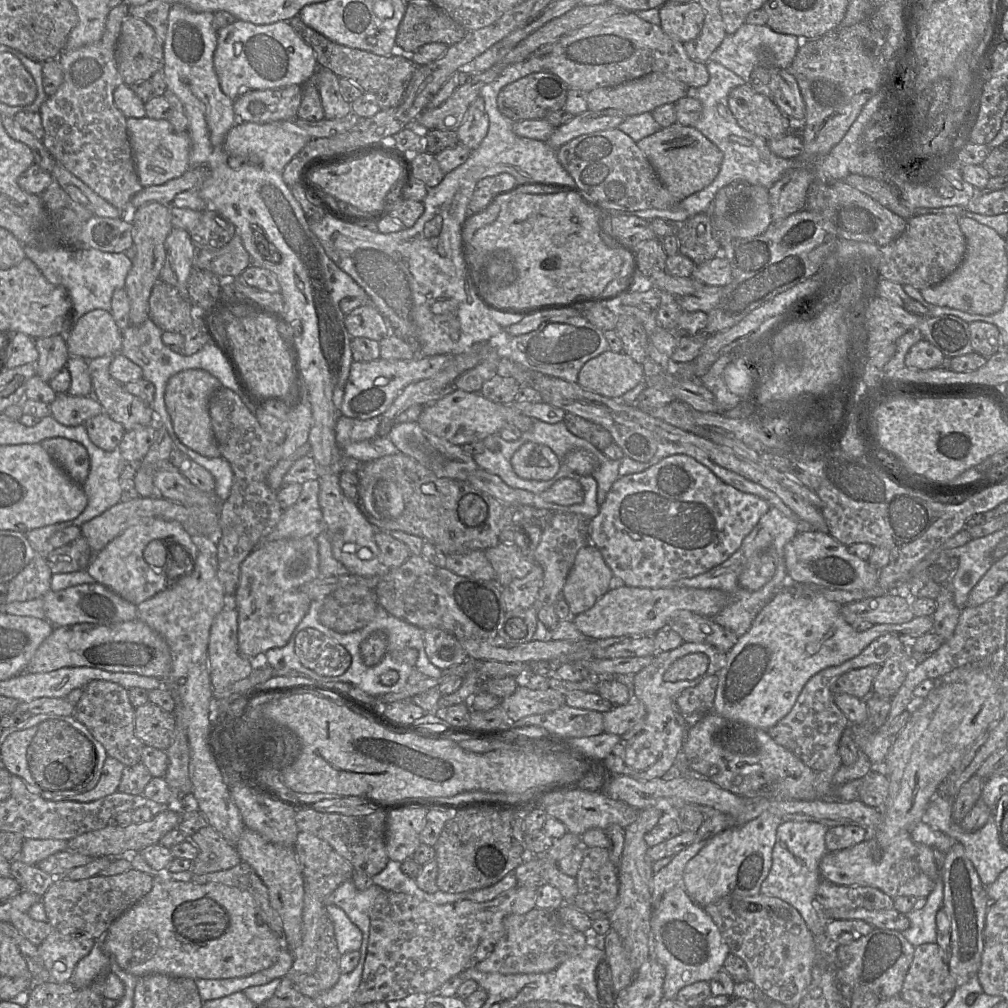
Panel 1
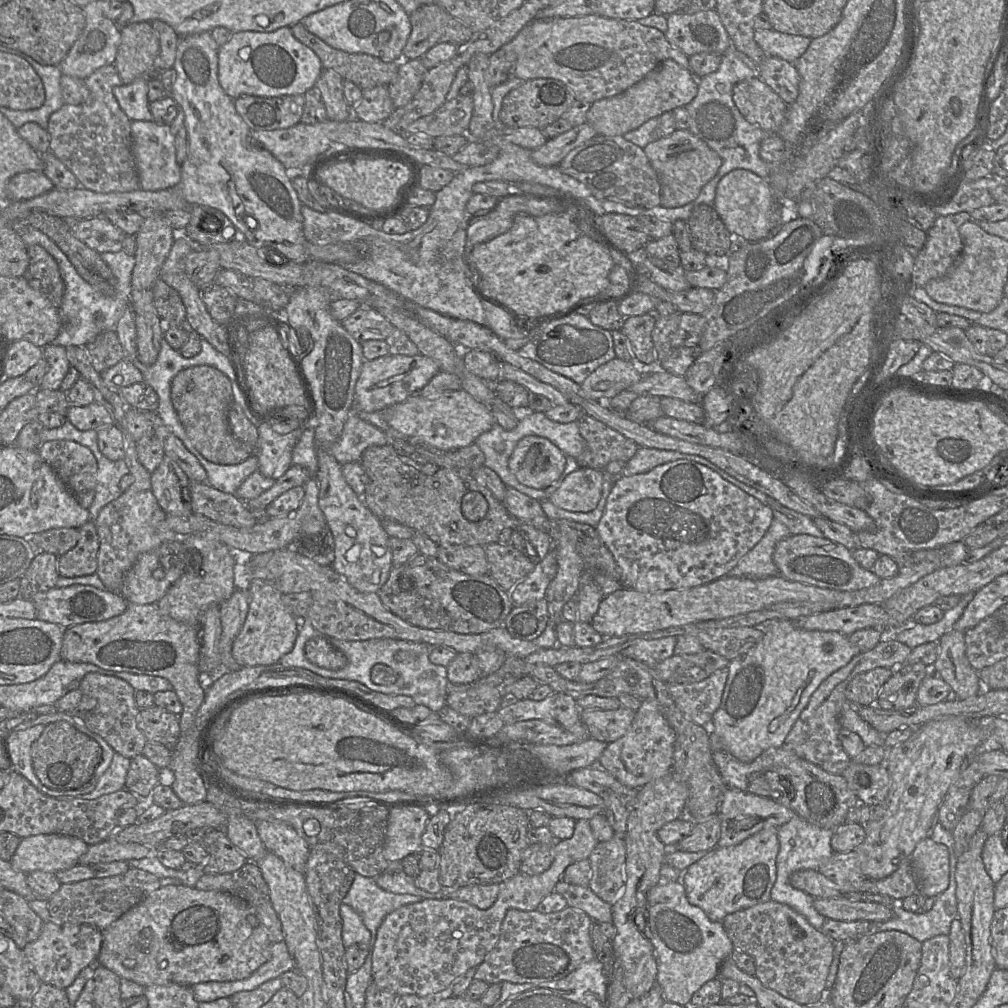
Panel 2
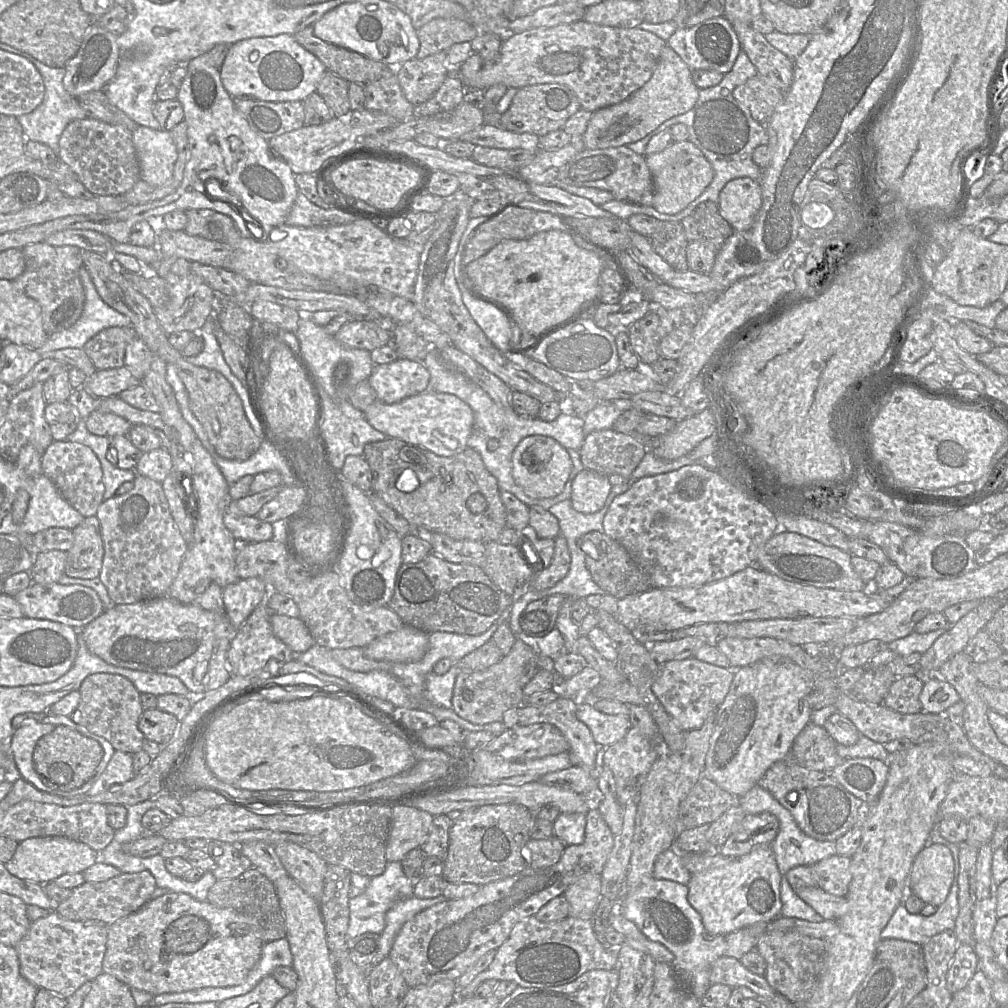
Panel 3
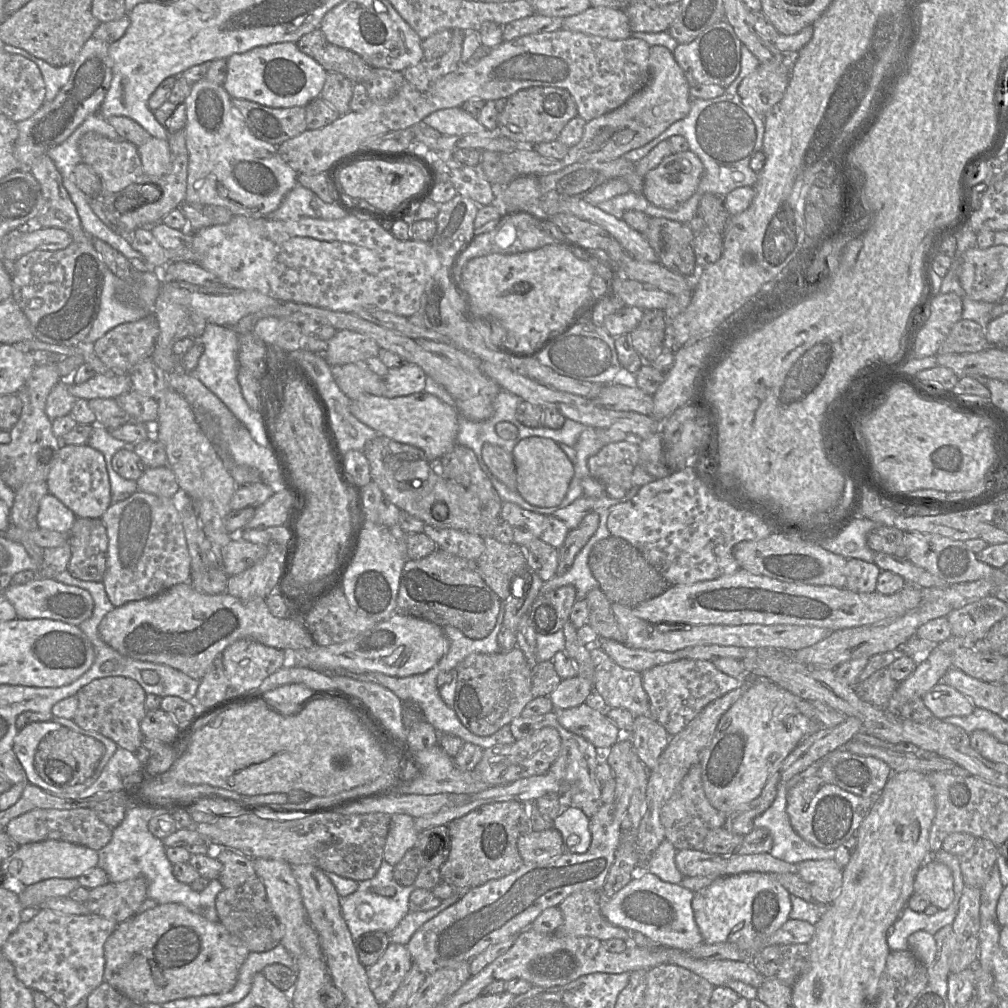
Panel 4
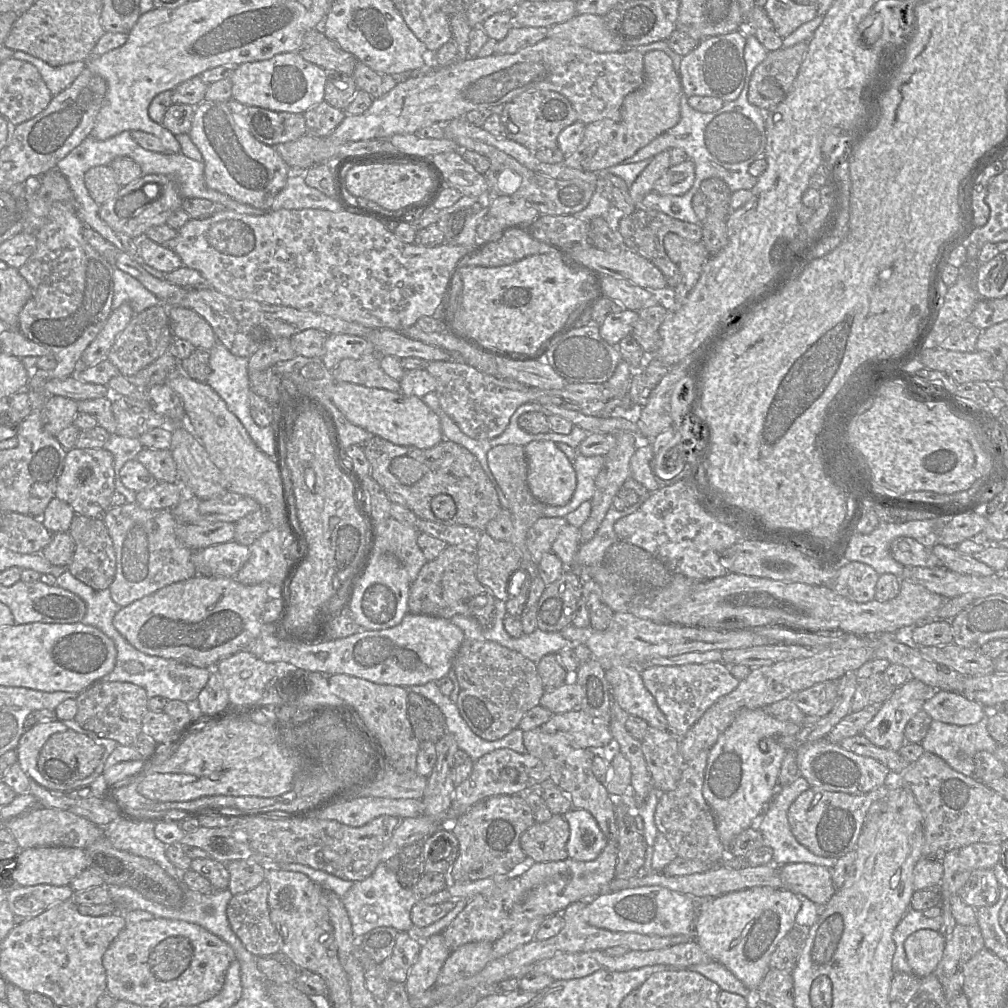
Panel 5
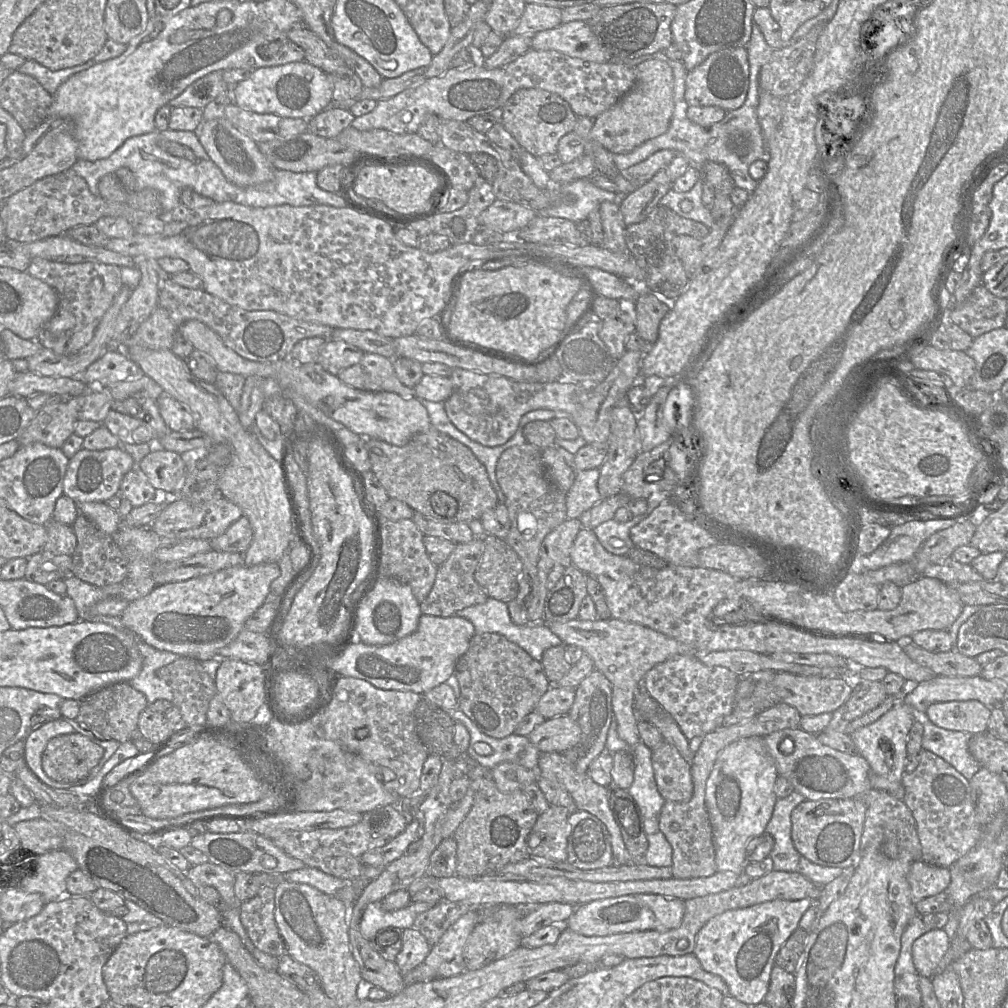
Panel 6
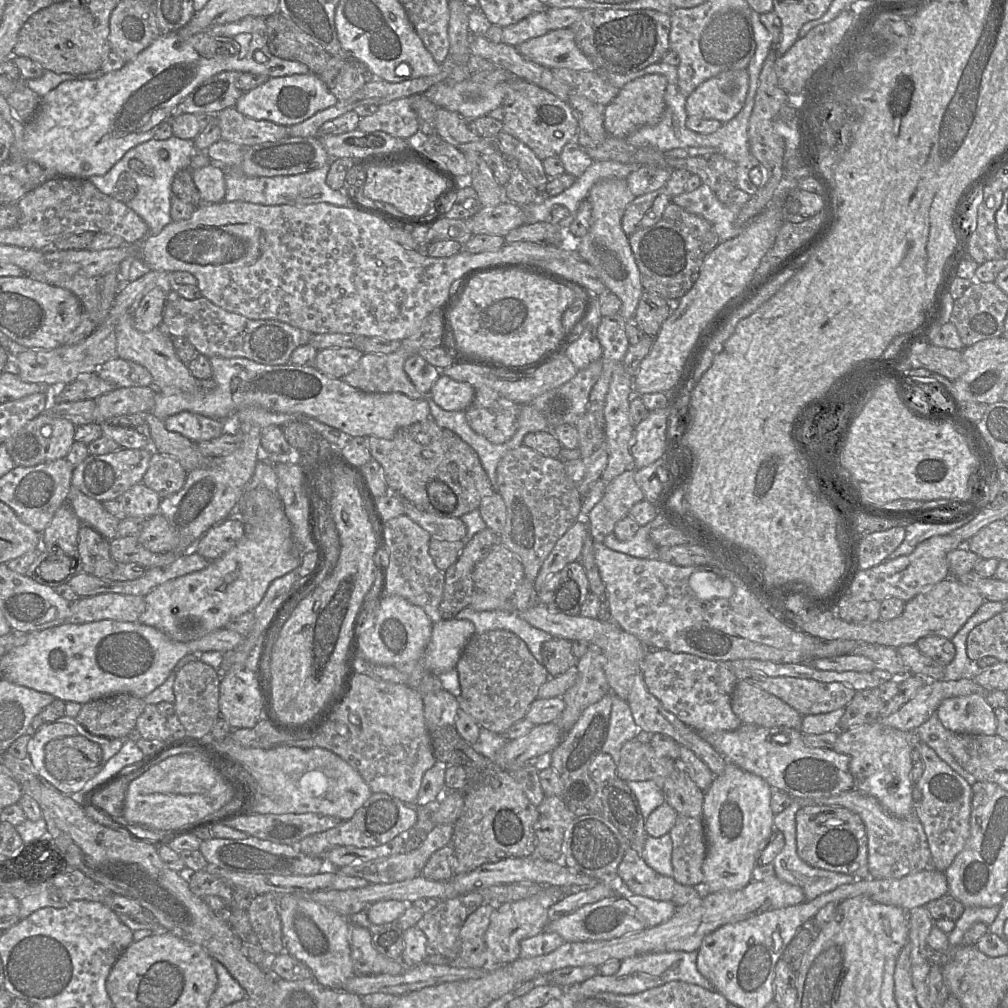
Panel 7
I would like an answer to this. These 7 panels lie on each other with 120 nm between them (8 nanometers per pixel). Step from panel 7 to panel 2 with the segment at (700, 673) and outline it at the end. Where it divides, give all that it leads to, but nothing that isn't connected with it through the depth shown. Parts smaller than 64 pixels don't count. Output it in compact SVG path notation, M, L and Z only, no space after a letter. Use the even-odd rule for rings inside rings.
M728 667L715 671L699 682L666 685L686 718L700 726L709 727L721 703L727 678Z

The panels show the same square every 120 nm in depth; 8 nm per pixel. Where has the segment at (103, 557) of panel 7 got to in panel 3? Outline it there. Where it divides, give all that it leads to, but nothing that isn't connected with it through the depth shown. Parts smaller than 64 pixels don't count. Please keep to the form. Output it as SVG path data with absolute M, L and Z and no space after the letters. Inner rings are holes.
M96 516L87 517L72 533L73 545L66 552L64 574L82 579L99 577L104 556L99 520Z

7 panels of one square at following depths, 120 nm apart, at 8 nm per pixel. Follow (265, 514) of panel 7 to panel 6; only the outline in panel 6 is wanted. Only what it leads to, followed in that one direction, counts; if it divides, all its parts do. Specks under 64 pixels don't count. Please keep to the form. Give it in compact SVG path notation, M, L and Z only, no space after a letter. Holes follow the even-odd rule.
M277 562L251 567L241 564L186 581L157 585L148 595L129 602L121 615L121 621L138 638L155 649L198 661L209 660L218 657L218 651L237 638L246 620L265 602L270 584L279 575Z

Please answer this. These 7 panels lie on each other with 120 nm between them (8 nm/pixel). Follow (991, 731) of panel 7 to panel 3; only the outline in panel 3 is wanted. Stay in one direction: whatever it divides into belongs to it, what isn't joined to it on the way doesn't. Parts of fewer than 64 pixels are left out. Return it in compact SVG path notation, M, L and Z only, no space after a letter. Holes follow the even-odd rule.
M938 675L924 677L919 701L924 713L942 713L960 701L957 691Z

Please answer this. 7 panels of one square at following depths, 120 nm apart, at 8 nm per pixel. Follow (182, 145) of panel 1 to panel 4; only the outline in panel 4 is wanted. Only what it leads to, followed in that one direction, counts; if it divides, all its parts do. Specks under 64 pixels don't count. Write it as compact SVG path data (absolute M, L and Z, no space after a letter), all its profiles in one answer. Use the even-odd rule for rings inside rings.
M151 137L137 149L143 167L143 174L161 177L169 172L171 152L168 140Z

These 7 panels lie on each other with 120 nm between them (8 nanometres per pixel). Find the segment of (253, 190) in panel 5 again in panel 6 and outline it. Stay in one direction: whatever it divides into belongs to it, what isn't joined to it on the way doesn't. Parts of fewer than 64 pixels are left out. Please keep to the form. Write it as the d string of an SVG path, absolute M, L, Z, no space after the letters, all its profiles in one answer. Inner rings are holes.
M225 117L204 121L195 133L210 160L220 168L225 178L234 185L249 187L272 179L274 168L268 159L261 153L258 144L236 129Z

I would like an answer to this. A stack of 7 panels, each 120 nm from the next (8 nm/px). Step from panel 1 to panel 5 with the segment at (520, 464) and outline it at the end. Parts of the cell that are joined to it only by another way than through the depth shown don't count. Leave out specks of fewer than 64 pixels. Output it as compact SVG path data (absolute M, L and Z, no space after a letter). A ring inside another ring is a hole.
M531 441L524 446L527 460L527 484L531 494L547 506L564 506L576 488L576 473L573 464L556 446L555 442Z

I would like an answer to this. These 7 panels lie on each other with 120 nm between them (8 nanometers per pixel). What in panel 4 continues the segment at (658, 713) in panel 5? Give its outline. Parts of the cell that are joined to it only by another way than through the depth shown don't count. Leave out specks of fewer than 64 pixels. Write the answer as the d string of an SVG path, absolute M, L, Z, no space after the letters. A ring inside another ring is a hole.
M600 647L590 648L595 667L590 699L598 699L601 709L624 708L636 716L654 718L650 700L642 686L642 675L614 662Z

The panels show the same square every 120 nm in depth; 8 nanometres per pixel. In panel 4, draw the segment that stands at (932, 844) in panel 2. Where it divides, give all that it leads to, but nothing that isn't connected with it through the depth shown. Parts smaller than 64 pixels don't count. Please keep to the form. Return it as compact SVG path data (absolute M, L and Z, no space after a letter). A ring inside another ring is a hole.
M928 859L915 875L914 893L922 896L939 910L947 909L954 899L951 870L941 862Z

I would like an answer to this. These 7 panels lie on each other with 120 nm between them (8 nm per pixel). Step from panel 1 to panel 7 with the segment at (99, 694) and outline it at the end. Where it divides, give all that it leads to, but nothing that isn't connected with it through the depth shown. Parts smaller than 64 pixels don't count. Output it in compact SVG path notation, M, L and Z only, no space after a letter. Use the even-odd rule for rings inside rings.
M121 693L82 704L76 721L96 736L122 738L132 729L146 703L134 695Z

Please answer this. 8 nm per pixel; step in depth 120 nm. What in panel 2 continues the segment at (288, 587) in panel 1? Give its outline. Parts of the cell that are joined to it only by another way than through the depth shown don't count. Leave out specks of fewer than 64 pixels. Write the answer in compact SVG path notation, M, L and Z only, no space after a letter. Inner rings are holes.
M251 579L249 609L245 622L232 644L232 655L241 667L278 663L289 653L298 636L298 619L282 601L282 593L270 582Z

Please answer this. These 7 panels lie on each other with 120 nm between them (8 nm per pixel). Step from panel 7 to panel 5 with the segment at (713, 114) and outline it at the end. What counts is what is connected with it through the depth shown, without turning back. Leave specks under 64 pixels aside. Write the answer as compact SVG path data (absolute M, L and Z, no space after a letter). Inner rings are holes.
M745 27L728 34L711 36L701 40L688 54L682 56L679 76L683 93L689 96L713 96L730 102L738 98L745 80L746 65L743 56Z

